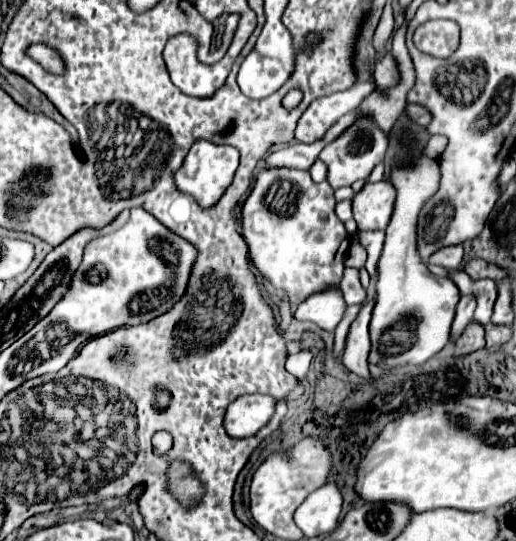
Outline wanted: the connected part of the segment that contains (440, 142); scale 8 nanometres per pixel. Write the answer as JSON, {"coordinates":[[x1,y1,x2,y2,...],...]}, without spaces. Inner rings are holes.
{"coordinates":[[434,135,432,139,428,139,428,143,424,145,424,149,422,149,422,153,426,155,426,157,440,157,440,153,444,151,444,147,446,147,446,137,440,137,440,135]]}

